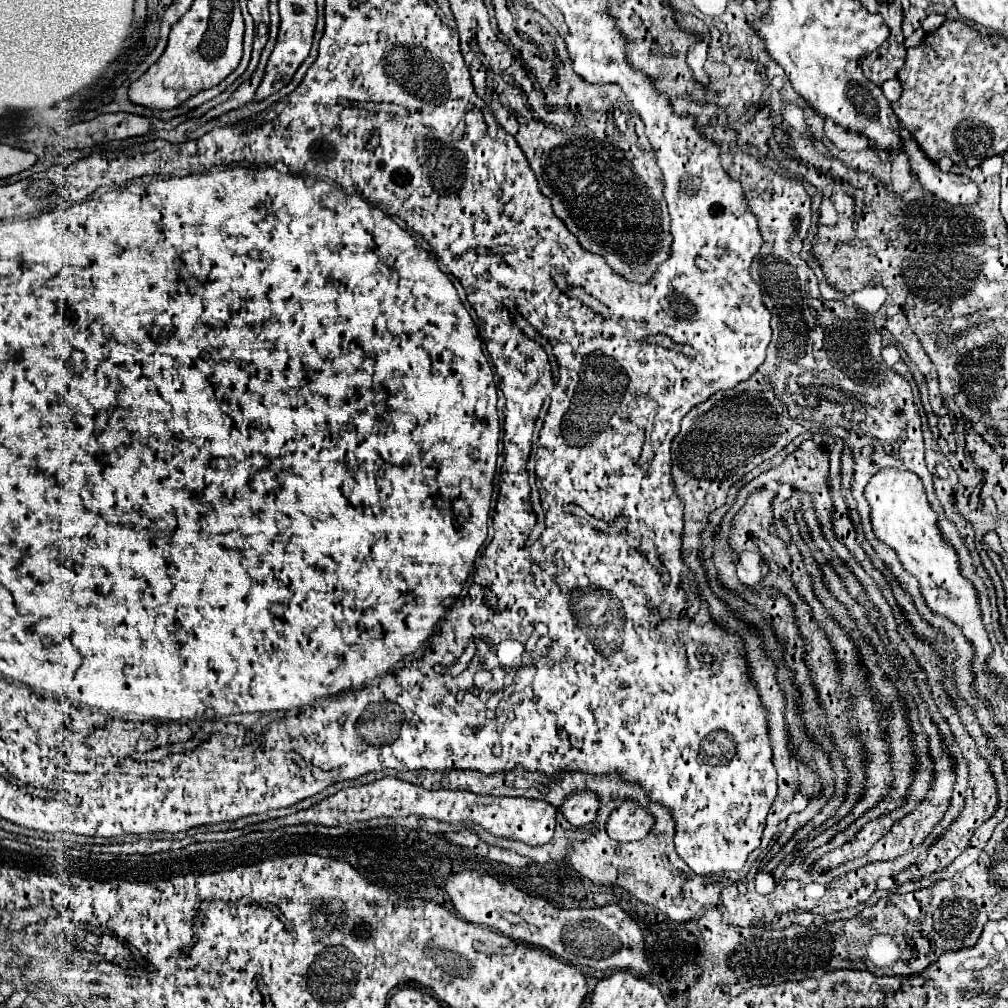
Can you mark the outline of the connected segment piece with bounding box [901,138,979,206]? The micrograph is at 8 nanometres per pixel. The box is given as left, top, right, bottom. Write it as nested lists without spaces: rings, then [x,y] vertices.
[[[901,138],[903,152],[907,154],[911,162],[911,170],[915,172],[919,184],[939,196],[939,200],[945,200],[949,204],[973,204],[979,196],[979,188],[975,182],[971,182],[965,176],[957,176],[951,172],[941,172],[933,160],[927,158],[927,154],[919,148],[919,144],[913,138]]]

